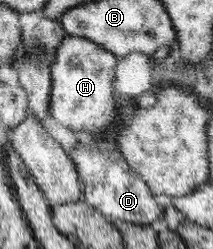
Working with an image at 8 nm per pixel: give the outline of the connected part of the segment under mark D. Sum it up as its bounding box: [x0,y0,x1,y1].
[69,141,163,226]

